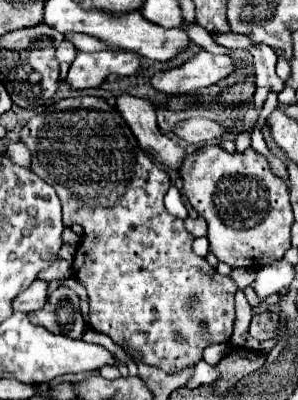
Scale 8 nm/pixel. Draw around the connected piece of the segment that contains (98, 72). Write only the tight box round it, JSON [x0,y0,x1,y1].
[67,49,141,89]

